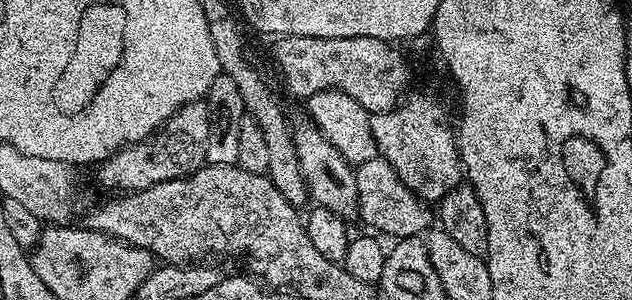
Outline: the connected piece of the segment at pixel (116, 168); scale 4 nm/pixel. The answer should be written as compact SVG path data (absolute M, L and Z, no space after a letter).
M204 101L192 102L179 108L154 134L144 138L142 142L134 142L110 154L104 162L96 167L97 178L109 192L132 192L151 188L151 184L163 184L163 180L179 180L191 176L200 166L206 165L205 141L209 139L209 108Z

